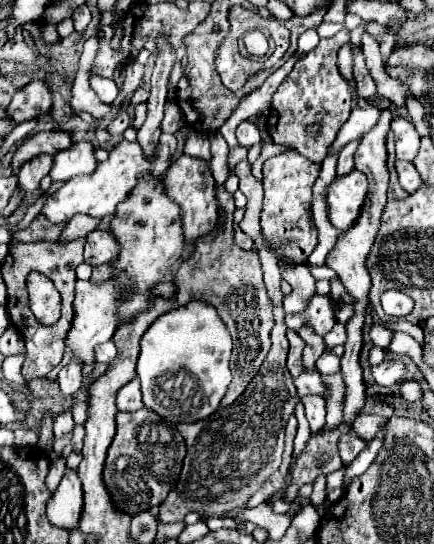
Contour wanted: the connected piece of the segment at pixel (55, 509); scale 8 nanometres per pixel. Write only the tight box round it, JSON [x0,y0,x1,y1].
[48,466,82,528]

